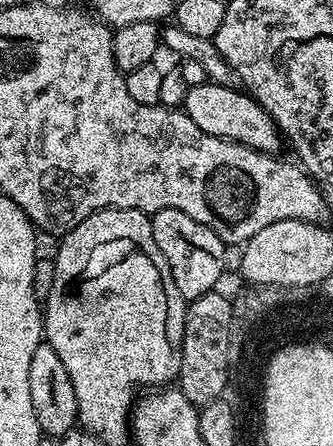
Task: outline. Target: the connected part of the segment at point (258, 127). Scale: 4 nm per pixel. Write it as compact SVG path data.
M211 81L190 87L185 95L182 110L190 117L190 121L194 121L194 125L198 125L198 129L202 129L202 133L210 133L210 137L222 137L255 151L276 155L279 152L282 132L273 112L265 104L257 103L251 94L243 90L235 91L234 88L235 86L226 83Z

